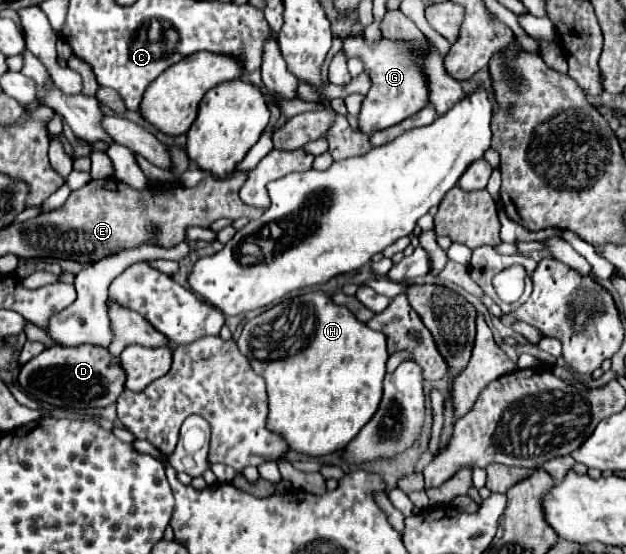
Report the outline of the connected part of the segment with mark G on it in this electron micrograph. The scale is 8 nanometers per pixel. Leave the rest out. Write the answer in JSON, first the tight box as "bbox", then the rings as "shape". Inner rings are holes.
{"bbox":[344,35,428,135],"shape":[[[362,35],[344,39],[344,53],[348,57],[354,57],[354,55],[362,57],[364,71],[372,79],[372,89],[362,101],[362,107],[358,113],[358,129],[362,133],[370,135],[374,131],[388,129],[428,105],[426,77],[422,75],[422,67],[418,67],[418,51],[420,51],[418,43],[410,43],[406,47],[402,43],[390,43],[390,39],[380,39],[376,45],[368,45]]]}

